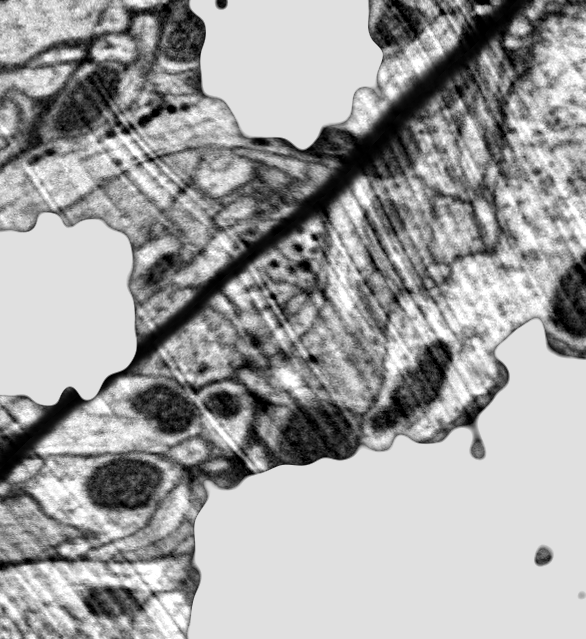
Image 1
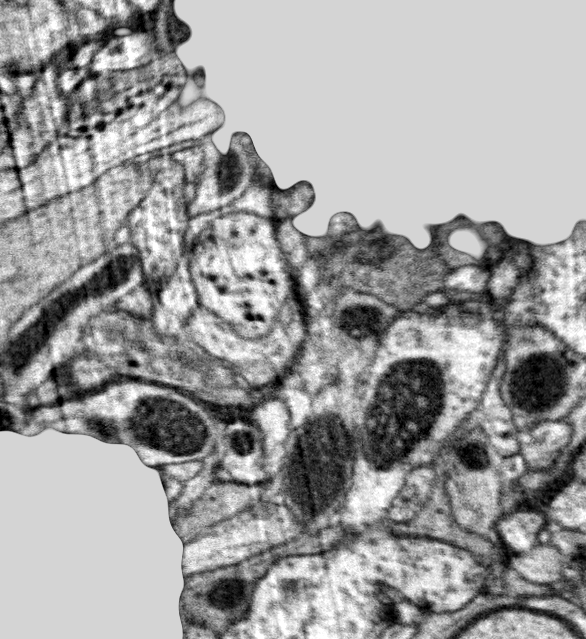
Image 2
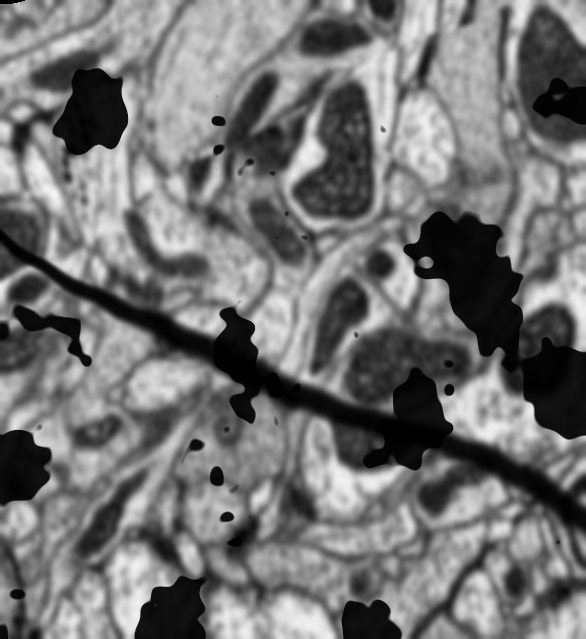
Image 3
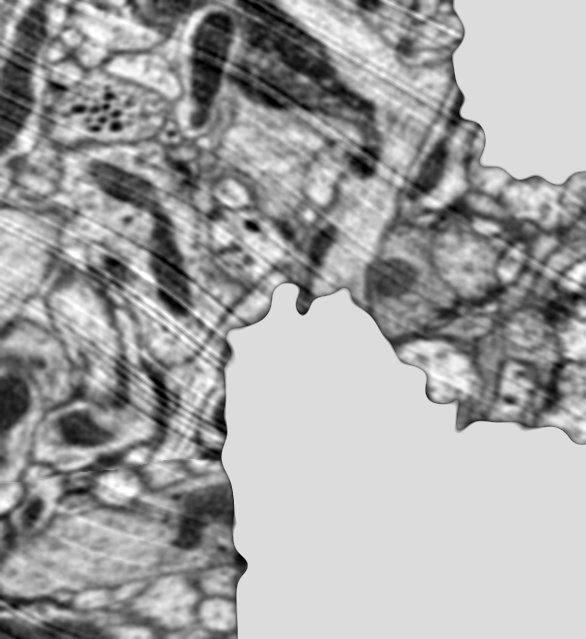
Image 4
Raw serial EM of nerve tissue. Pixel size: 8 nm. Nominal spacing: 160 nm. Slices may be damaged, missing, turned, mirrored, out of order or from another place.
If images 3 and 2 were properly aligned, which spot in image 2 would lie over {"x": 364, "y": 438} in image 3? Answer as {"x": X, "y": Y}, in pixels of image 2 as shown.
{"x": 413, "y": 393}

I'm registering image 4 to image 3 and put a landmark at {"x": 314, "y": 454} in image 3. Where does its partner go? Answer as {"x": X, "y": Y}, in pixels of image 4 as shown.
{"x": 422, "y": 355}

